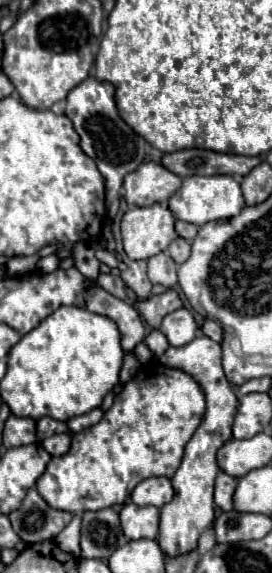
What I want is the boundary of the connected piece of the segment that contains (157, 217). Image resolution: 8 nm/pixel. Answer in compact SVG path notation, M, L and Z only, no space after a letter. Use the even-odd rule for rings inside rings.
M167 205L131 207L121 221L123 247L129 259L149 259L169 247L177 237L175 217Z

